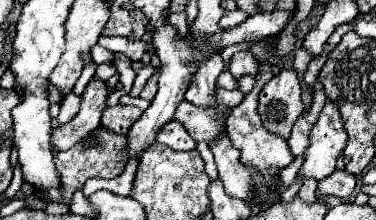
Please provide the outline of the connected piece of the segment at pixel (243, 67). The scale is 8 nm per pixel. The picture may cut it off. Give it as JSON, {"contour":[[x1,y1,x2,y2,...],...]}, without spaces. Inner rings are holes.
{"contour":[[247,50,247,52,239,52,239,54,233,54,231,58,231,64,229,64,229,72,233,74,235,80,239,80,241,76,255,76,259,70,259,62,253,58,253,54]]}

